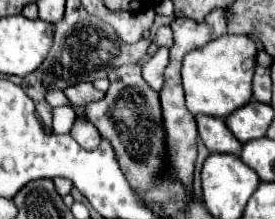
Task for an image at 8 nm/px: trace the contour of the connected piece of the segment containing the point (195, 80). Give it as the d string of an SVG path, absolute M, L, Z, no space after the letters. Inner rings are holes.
M223 35L183 57L183 89L187 109L193 115L227 117L253 99L251 79L255 69L255 41L247 35Z

